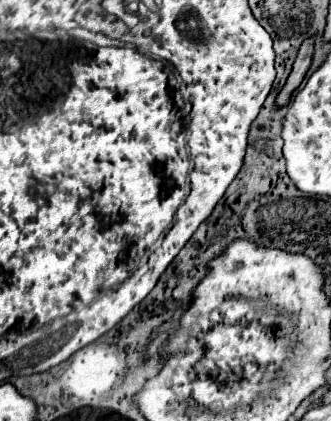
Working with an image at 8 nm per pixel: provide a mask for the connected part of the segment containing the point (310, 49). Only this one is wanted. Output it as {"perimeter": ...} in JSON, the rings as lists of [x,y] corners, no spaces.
{"perimeter":[[[310,36],[308,40],[302,42],[300,52],[298,52],[296,62],[294,62],[294,68],[292,68],[288,80],[286,80],[286,86],[282,88],[282,92],[280,92],[278,98],[276,98],[276,104],[278,104],[278,106],[288,104],[290,94],[292,94],[292,92],[300,86],[300,82],[304,80],[304,76],[306,76],[306,72],[308,72],[308,68],[310,68],[310,62],[312,62],[312,54],[314,54],[314,36]]]}

